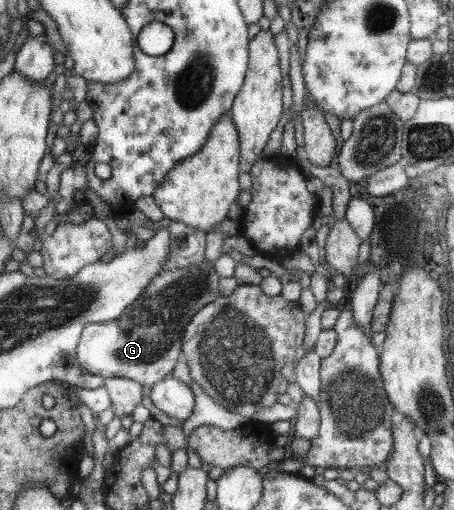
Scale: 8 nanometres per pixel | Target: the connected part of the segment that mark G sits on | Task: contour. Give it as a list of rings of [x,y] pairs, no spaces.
[[[206,258],[199,264],[157,275],[119,319],[86,323],[77,347],[81,368],[104,379],[126,378],[149,387],[165,380],[183,357],[186,327],[197,312],[221,295],[220,279]]]

